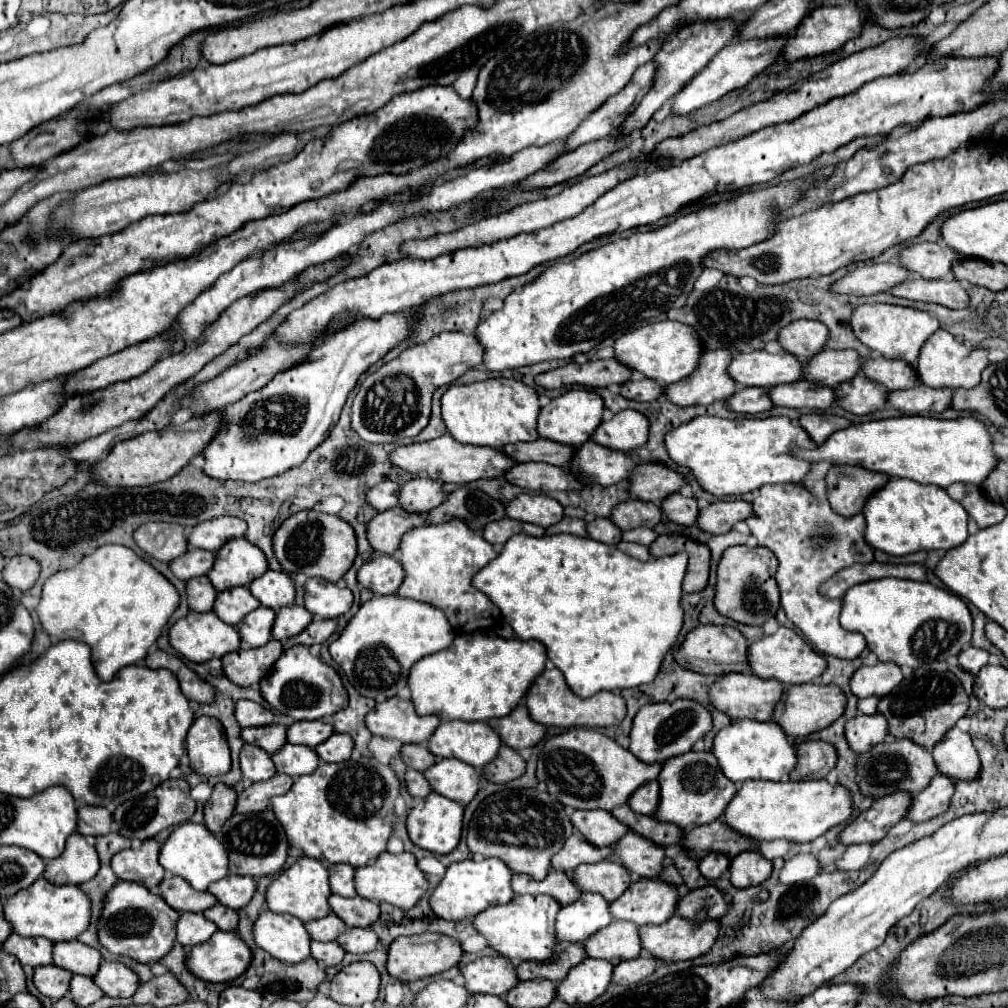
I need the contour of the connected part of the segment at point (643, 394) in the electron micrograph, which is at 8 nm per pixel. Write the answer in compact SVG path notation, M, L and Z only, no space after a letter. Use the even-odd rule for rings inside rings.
M634 371L631 376L631 382L625 382L621 386L621 394L627 396L629 400L653 402L653 400L663 396L663 386L659 386L657 382L651 382L649 378L640 372Z

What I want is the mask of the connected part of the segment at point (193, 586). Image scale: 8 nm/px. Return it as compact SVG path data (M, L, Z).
M207 576L191 578L187 582L187 600L189 600L191 610L211 612L213 604L215 604L215 598L217 598L217 590Z

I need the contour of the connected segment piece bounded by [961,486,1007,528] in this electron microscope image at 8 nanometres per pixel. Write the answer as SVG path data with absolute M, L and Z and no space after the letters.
M967 486L967 492L965 492L965 498L961 500L961 506L969 512L969 516L977 522L979 528L999 524L1007 516L1007 508L1003 504L987 500L977 486Z

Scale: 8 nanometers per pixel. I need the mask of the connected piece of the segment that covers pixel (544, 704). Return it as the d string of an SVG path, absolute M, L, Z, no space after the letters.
M547 668L529 688L527 692L527 708L529 714L535 722L545 724L545 726L563 726L563 728L573 728L573 726L589 726L589 728L599 728L599 726L617 726L627 714L627 704L625 698L617 692L599 692L591 698L579 698L575 692L567 686L563 672L559 668Z

